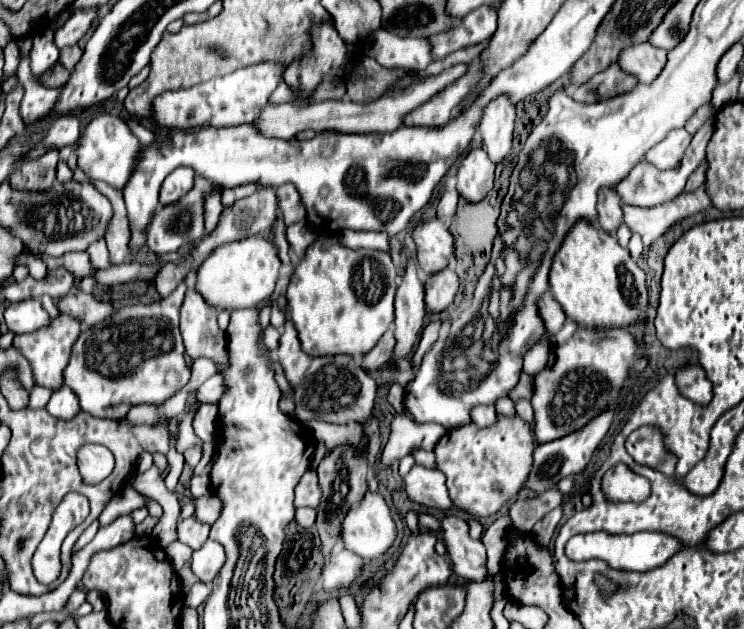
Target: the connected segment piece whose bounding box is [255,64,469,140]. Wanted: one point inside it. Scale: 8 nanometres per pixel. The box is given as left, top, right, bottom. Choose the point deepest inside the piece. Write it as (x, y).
(284, 120)

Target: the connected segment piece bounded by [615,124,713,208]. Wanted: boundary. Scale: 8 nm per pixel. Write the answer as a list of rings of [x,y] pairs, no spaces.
[[[703,124],[703,126],[695,132],[695,136],[693,136],[693,140],[691,140],[691,144],[689,144],[689,148],[687,148],[687,152],[685,152],[681,164],[679,164],[677,168],[673,168],[673,170],[657,170],[653,164],[641,160],[641,162],[629,172],[629,176],[623,178],[623,180],[615,186],[615,190],[617,190],[619,196],[621,196],[621,200],[623,200],[625,204],[631,204],[631,206],[647,206],[647,208],[649,208],[649,206],[663,204],[665,200],[673,200],[677,194],[683,192],[689,174],[691,174],[695,168],[699,168],[699,164],[705,162],[705,148],[707,148],[707,144],[709,144],[711,134],[713,134],[713,126],[711,126],[711,124]]]

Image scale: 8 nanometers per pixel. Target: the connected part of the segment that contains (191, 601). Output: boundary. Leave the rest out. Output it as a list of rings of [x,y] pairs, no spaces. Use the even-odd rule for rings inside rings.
[[[202,582],[195,583],[190,591],[185,594],[184,607],[198,607],[204,603],[211,593],[211,587]]]

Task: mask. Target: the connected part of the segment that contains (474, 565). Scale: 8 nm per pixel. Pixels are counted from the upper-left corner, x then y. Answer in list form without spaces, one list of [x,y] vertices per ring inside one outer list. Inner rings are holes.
[[[447,516],[443,522],[443,538],[453,564],[453,572],[467,582],[479,582],[489,576],[485,546],[469,536],[469,524],[465,516]]]

